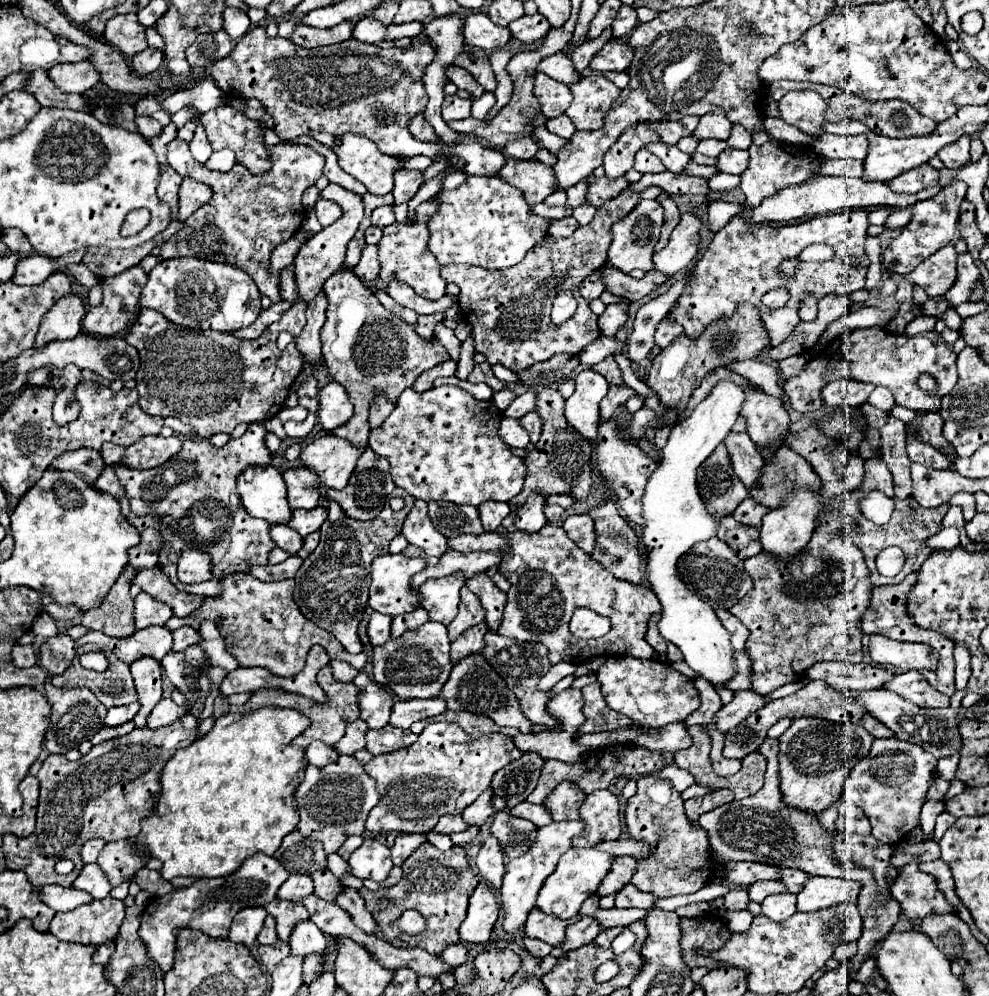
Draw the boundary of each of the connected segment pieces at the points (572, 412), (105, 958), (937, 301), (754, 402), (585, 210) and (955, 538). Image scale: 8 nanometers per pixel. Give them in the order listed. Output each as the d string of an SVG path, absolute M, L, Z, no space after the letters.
M583 370L577 374L575 384L573 396L565 402L565 418L577 432L591 440L597 436L599 402L607 394L609 382L593 370Z
M113 942L103 944L103 946L99 946L99 948L95 950L95 954L93 954L93 962L95 962L95 964L105 966L105 964L109 962L109 958L111 958L111 954L113 954L113 952L115 952L115 944L113 944Z
M931 298L923 304L923 314L929 314L929 316L941 316L951 304L945 300L945 298Z
M759 388L745 390L741 414L747 418L747 434L761 448L783 444L789 430L789 414L779 398L773 398Z
M581 204L581 206L577 206L577 208L573 208L573 218L583 226L583 224L587 224L591 218L593 218L593 214L595 214L595 206L591 206L591 204Z
M945 528L945 530L939 530L935 536L931 536L927 540L927 546L933 548L933 550L939 550L939 548L953 548L959 544L959 530L957 528Z

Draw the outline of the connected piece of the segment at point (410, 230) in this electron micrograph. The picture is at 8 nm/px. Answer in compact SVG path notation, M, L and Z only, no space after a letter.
M425 200L419 208L417 208L417 220L415 222L393 222L389 226L383 228L383 238L377 244L379 246L379 262L381 262L381 282L389 284L393 280L411 284L411 288L417 294L425 294L425 298L429 300L437 300L445 294L445 286L447 282L441 278L439 274L439 262L435 260L435 256L429 250L429 226L427 220L439 210L439 202L437 200Z

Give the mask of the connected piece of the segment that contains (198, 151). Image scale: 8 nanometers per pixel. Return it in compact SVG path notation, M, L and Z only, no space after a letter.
M195 110L195 114L193 114L193 122L197 124L197 128L195 128L195 136L193 136L193 140L191 140L191 154L193 154L193 158L197 160L197 162L201 162L201 164L205 164L207 160L209 160L209 156L211 156L211 146L209 146L209 142L207 142L207 136L205 136L205 130L203 130L203 124L201 124L201 112L197 112Z

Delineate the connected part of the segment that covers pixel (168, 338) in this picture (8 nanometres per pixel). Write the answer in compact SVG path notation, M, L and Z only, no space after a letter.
M297 300L287 314L283 314L283 320L271 324L267 332L263 332L255 340L243 340L233 334L225 332L197 332L189 328L179 328L177 324L171 324L159 316L155 310L143 308L139 312L139 318L135 320L131 332L127 334L127 342L137 348L141 358L141 368L135 376L137 380L137 392L139 392L139 404L141 408L151 416L177 416L183 424L189 424L197 436L211 438L213 434L231 434L237 424L253 424L253 422L265 422L273 418L287 400L287 394L291 390L291 384L301 374L303 368L303 356L299 354L295 342L291 342L285 350L277 348L277 336L281 330L289 330L295 338L301 334L305 326L305 302Z

